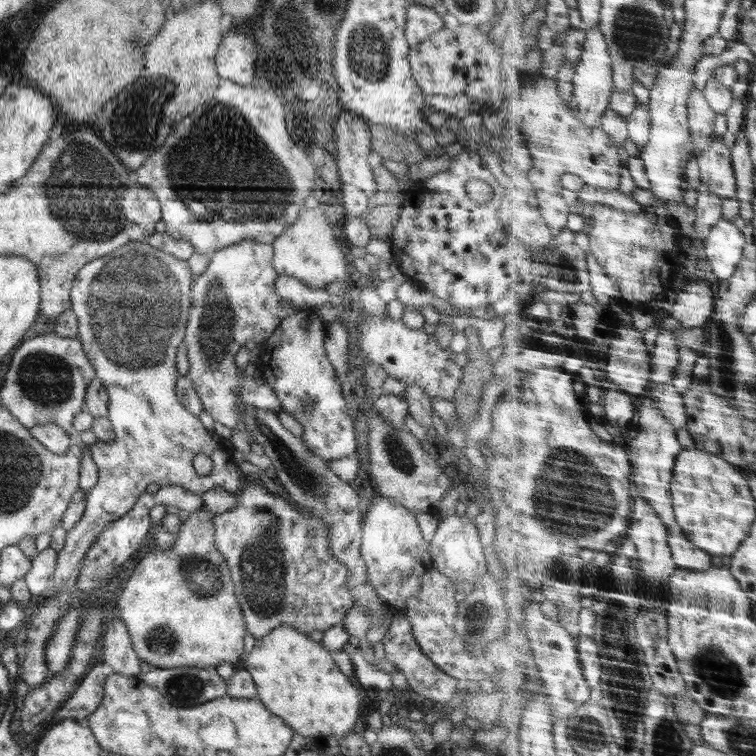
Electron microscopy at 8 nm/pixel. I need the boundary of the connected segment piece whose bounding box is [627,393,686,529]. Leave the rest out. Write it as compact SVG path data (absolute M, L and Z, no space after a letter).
M647 393L642 399L643 405L639 410L640 424L638 424L638 436L632 441L628 442L630 449L630 456L634 460L634 480L638 484L638 492L644 494L648 500L652 500L652 506L666 518L666 524L670 524L672 528L676 529L678 522L676 522L677 514L674 514L675 506L673 499L673 480L674 469L677 467L677 462L681 452L686 448L682 445L681 440L678 439L679 428L662 413L658 411L658 401L655 400L651 393Z

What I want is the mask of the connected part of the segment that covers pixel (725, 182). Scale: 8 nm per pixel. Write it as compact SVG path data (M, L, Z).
M716 138L710 149L698 156L702 184L714 189L722 198L736 197L738 180L736 177L733 148L721 138Z

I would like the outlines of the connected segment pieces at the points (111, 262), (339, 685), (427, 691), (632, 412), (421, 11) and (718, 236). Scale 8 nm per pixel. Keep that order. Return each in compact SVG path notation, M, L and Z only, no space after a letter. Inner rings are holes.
M145 240L142 242L130 242L125 246L119 247L115 252L110 252L110 255L108 256L90 261L88 264L84 265L78 273L76 273L76 278L74 279L70 292L70 310L77 318L77 338L81 340L82 348L84 349L90 364L94 367L95 376L102 381L103 386L106 388L109 404L107 417L114 428L116 439L112 442L98 440L94 445L89 445L92 457L94 457L94 462L98 467L98 480L94 487L88 491L86 496L86 508L82 518L80 518L80 520L74 525L73 529L70 529L67 532L64 548L58 552L56 572L54 572L54 576L52 576L51 581L52 588L47 595L57 595L64 591L66 582L69 578L78 578L78 574L80 574L80 570L82 570L82 560L84 560L86 552L90 550L90 546L94 544L94 540L98 538L98 534L102 534L102 532L104 532L104 528L106 528L108 524L112 524L114 520L124 517L126 513L133 512L135 502L138 500L138 497L146 491L148 484L154 484L154 482L156 482L156 484L159 484L161 487L178 485L183 489L188 489L194 493L198 493L199 495L202 495L204 492L216 487L223 488L224 490L235 494L239 491L240 474L238 474L238 468L236 468L238 463L231 458L231 455L228 454L227 451L222 450L221 441L212 439L210 430L204 428L199 416L194 416L194 414L190 413L188 409L184 408L175 394L176 383L180 376L176 369L176 351L178 350L180 343L184 340L186 322L191 306L191 287L193 286L193 280L194 275L191 273L188 261L181 260L172 254L166 254L161 249L157 251L154 246L151 246L148 242L145 242ZM200 452L208 455L213 461L212 472L209 475L199 476L194 469L194 466L192 466L194 456L196 456L196 454L200 454Z
M280 625L266 636L256 639L254 648L244 655L244 664L258 690L257 699L264 703L275 716L282 718L294 732L304 737L344 736L354 730L360 714L361 698L355 678L344 675L332 654L321 642L312 641L307 633L298 631L290 625Z
M405 610L393 612L392 622L381 641L385 647L385 658L390 659L390 661L394 663L394 666L406 676L409 690L414 690L414 692L424 696L424 698L435 700L444 705L457 701L457 679L442 672L442 670L426 656L420 649L420 646L416 643L414 635L412 635L411 626L412 624L410 623L410 620L407 619L407 612Z
M612 388L612 390L608 390L606 410L608 410L608 418L612 420L616 432L619 431L625 434L633 427L630 424L630 420L636 416L636 409L634 396L626 392L624 388Z
M409 4L406 8L405 37L411 45L420 44L444 27L443 17L433 8L419 4Z
M723 216L710 231L706 244L706 254L714 267L715 280L722 282L736 274L738 266L744 260L746 236L736 225L733 217Z

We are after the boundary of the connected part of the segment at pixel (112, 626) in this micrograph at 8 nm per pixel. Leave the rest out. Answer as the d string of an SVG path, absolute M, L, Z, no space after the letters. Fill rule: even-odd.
M120 616L108 621L100 648L104 651L104 665L108 671L132 677L140 673L142 661L134 651L130 633L124 624Z

